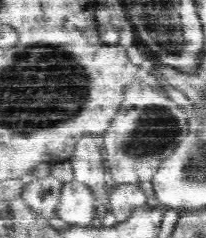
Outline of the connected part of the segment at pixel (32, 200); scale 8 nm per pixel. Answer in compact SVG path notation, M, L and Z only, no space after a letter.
M53 177L35 178L25 184L19 197L33 212L50 219L56 216L55 208L59 202L62 185L61 181Z

